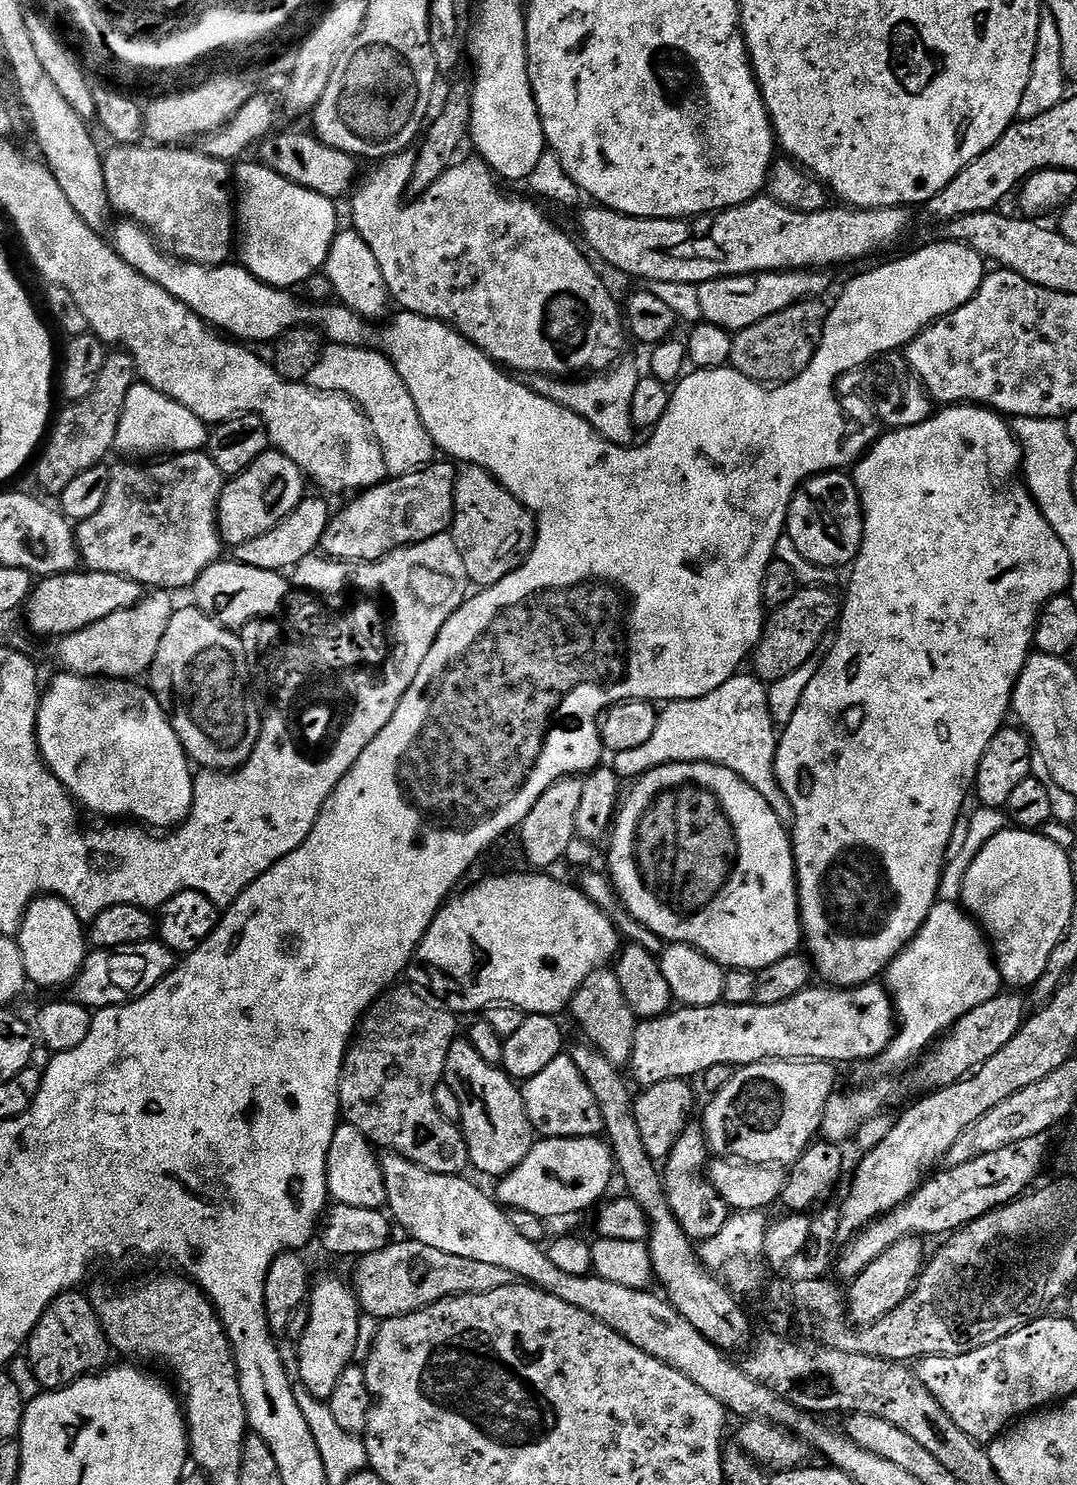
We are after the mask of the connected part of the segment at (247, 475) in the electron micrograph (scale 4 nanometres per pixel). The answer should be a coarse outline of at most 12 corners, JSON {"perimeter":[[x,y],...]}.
{"perimeter":[[269,450],[225,483],[225,545],[278,526],[305,499],[306,477]]}

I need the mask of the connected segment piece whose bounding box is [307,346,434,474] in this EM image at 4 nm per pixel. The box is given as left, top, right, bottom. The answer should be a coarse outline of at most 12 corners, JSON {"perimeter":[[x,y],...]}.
{"perimeter":[[328,346],[307,383],[368,418],[389,473],[434,445],[387,356]]}

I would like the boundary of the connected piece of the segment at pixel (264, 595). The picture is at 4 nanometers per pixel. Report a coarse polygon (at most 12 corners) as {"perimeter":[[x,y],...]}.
{"perimeter":[[235,562],[196,579],[195,607],[224,628],[275,617],[281,573]]}

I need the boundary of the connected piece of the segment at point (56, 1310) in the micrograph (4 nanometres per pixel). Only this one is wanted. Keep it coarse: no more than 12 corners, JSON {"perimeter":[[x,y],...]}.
{"perimeter":[[64,1292],[26,1345],[44,1390],[109,1363],[91,1299]]}

